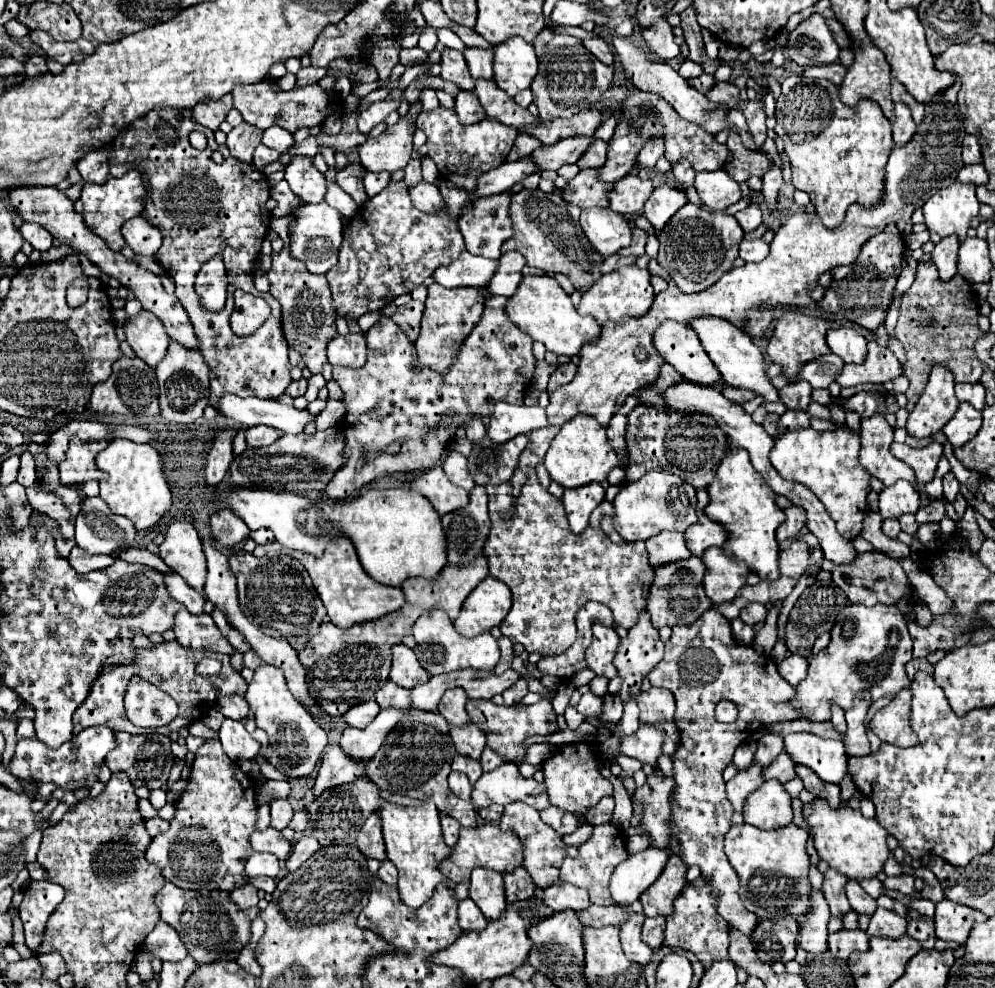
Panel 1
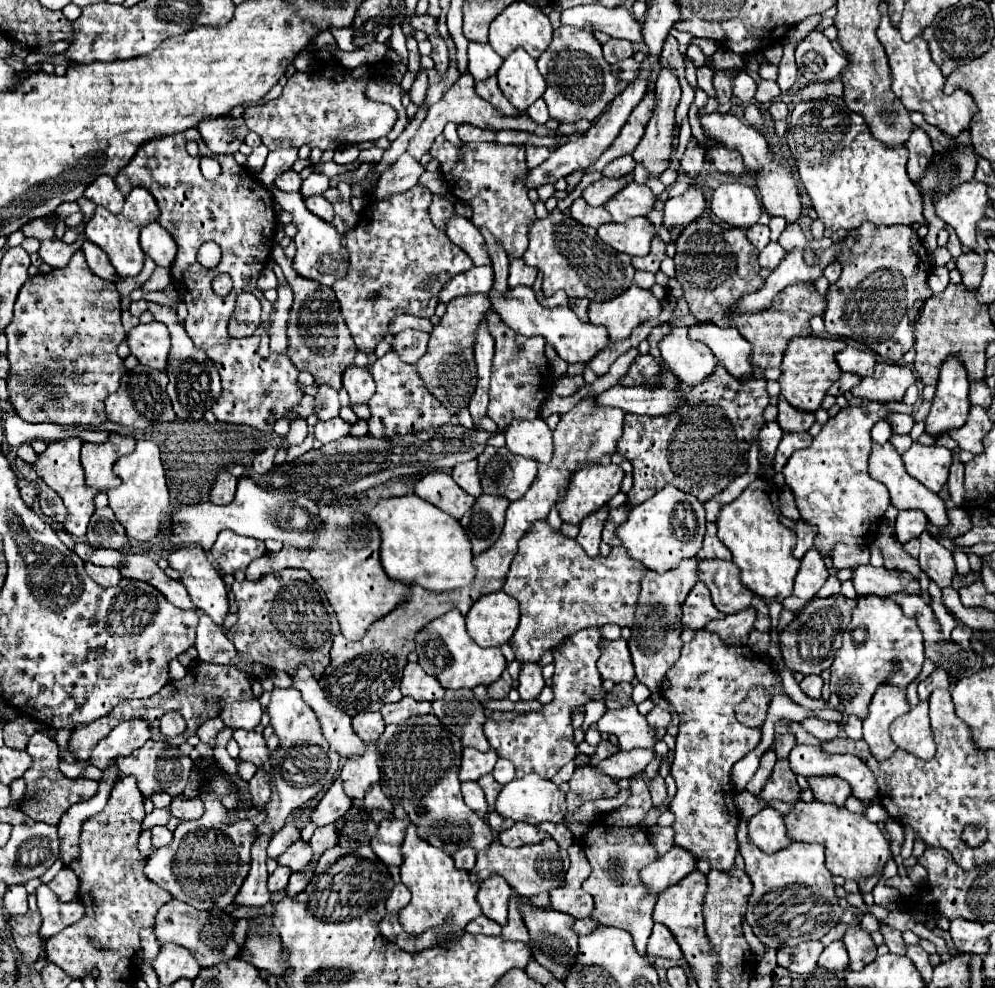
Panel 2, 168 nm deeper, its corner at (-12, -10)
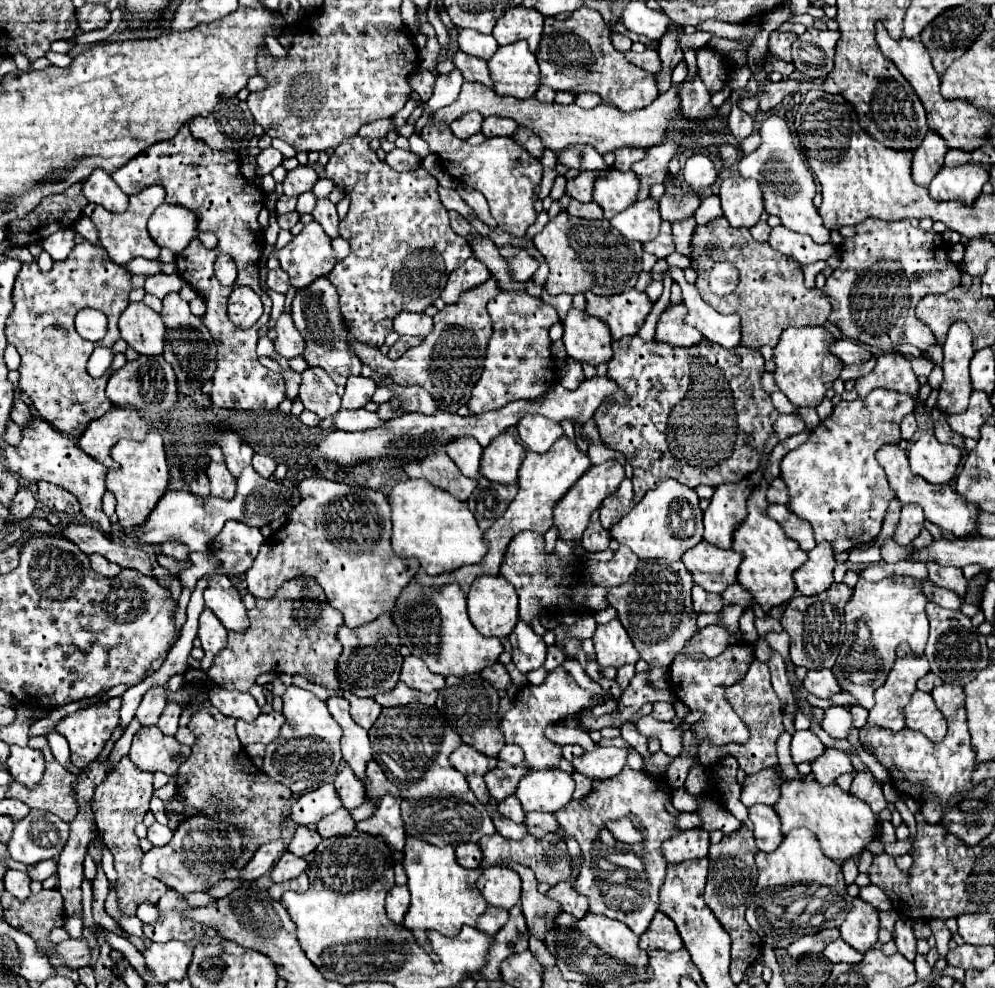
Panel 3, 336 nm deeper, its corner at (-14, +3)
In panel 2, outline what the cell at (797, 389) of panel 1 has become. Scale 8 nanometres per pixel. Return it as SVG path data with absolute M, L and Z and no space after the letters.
M779 399L777 423L785 433L801 433L801 431L809 431L809 427L815 423L815 415L797 411L795 407L789 407L789 403Z

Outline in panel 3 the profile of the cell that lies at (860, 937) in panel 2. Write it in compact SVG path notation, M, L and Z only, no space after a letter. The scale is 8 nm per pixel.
M855 898L853 908L847 912L845 922L841 924L841 938L865 954L869 948L877 944L877 930L879 930L879 916L877 910L863 902L861 898Z

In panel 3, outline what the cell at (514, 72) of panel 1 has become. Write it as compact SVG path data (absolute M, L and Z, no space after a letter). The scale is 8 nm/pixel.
M523 40L501 46L487 64L495 82L493 90L497 94L523 100L533 96L535 90L539 90L541 86L535 54L529 52L527 42Z

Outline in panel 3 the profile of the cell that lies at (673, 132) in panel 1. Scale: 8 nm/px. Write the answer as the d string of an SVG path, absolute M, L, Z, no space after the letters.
M583 170L577 178L567 182L567 194L579 202L591 202L593 200L593 184L595 178L603 172L593 172L593 170Z

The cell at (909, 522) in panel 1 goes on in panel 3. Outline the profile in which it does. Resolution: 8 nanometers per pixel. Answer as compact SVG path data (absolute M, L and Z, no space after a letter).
M927 562L927 570L929 570L929 580L941 588L949 588L953 592L957 592L959 596L965 596L967 590L967 580L961 572L961 568L957 566L939 566L937 562Z

